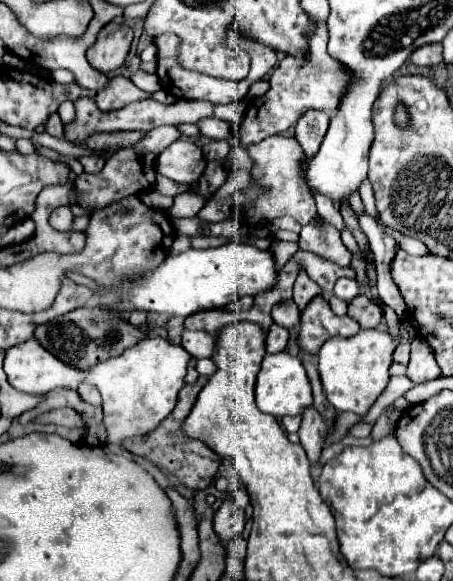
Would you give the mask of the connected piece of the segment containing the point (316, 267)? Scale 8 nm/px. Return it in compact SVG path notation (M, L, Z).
M300 249L300 251L296 251L294 259L306 267L306 273L322 287L322 291L326 295L332 293L332 287L334 287L338 277L354 277L352 267L338 267L336 263L326 261L326 259L318 257L316 253L310 253L310 251Z

